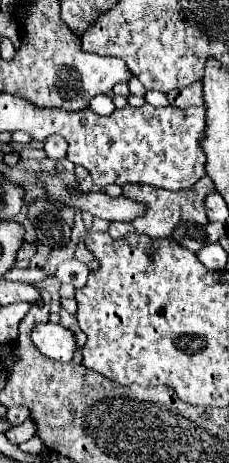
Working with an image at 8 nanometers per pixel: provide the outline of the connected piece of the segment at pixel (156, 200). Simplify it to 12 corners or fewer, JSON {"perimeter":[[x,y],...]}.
{"perimeter":[[211,179],[191,189],[165,191],[129,185],[129,197],[147,205],[129,222],[137,233],[169,237],[181,221],[207,223],[203,199]]}

